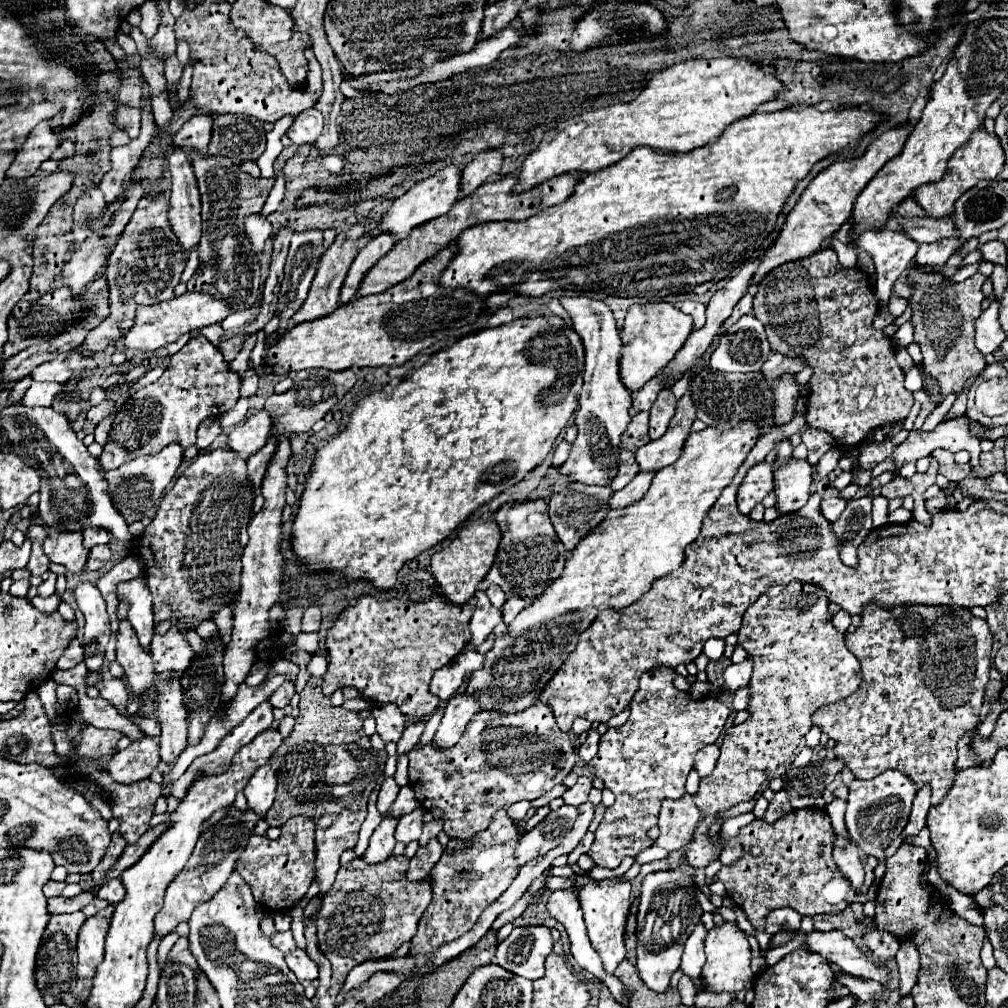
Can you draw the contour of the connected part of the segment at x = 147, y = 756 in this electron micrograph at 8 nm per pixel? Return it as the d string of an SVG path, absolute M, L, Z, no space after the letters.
M143 735L127 749L117 751L109 761L109 775L117 783L133 783L147 779L159 763L159 737Z

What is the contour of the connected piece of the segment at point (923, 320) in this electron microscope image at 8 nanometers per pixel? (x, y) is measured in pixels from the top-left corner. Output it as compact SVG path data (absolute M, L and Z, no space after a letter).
M915 265L907 267L907 281L913 287L913 293L909 297L909 305L911 305L911 311L913 311L911 325L913 325L913 331L915 331L915 343L923 351L923 367L925 367L925 371L929 375L937 377L943 395L947 395L951 391L959 393L963 389L963 383L971 375L979 375L987 365L985 357L975 347L975 319L981 315L981 301L983 301L981 285L985 283L985 279L987 279L985 275L975 273L973 277L969 277L969 281L953 283L941 271L927 271L927 269L915 267Z

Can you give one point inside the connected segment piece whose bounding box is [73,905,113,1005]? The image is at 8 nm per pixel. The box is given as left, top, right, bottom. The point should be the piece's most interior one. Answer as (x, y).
(92, 935)

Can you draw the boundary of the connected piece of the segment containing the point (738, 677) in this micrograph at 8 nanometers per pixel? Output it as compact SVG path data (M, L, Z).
M743 661L739 665L729 665L725 671L723 671L723 681L725 681L725 687L723 687L723 693L737 693L739 689L743 689L747 685L751 677L751 661Z

